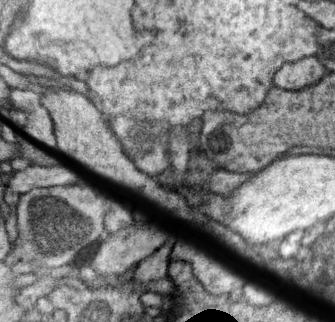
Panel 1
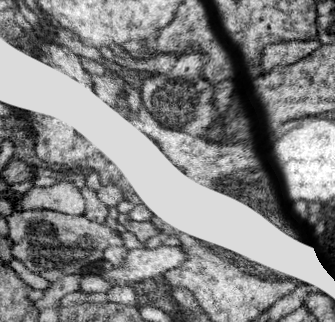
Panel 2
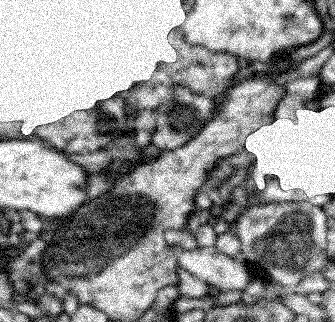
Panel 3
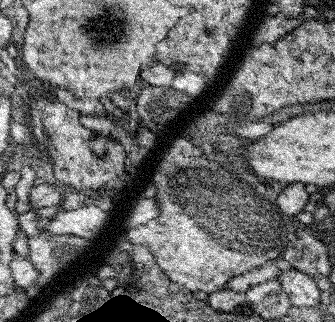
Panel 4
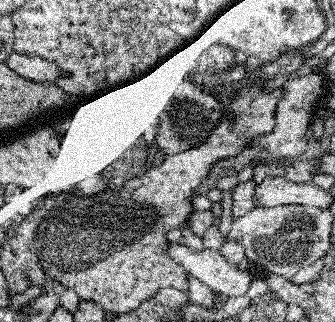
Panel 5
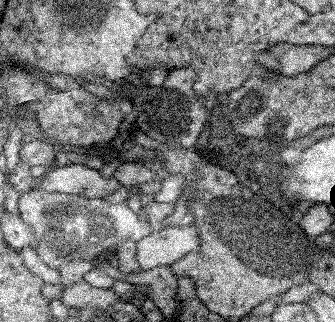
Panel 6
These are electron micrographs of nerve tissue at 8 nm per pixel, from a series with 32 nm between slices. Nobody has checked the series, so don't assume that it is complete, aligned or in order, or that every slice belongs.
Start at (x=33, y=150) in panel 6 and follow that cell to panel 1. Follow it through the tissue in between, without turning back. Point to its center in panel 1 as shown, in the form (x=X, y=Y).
(x=0, y=151)

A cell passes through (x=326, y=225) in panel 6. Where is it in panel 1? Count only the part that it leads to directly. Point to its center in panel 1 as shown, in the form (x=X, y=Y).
(x=290, y=247)

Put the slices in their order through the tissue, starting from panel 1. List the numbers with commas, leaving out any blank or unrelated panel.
1, 3, 5, 2, 4, 6

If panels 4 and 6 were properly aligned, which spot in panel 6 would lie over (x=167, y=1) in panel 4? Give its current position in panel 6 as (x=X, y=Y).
(x=136, y=12)

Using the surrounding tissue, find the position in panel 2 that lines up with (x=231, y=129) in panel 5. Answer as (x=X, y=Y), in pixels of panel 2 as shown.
(x=133, y=107)

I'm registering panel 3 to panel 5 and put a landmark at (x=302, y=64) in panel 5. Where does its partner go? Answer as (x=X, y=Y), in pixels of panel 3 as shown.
(x=300, y=65)

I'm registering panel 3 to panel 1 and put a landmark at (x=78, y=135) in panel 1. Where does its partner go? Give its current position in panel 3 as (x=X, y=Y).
(x=248, y=120)

